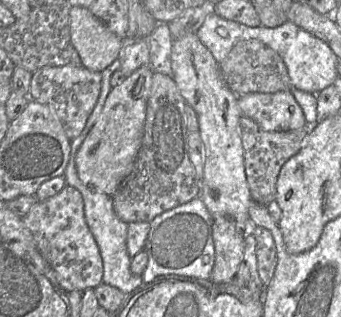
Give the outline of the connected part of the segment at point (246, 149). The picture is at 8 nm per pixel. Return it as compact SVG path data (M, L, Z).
M241 116L239 130L242 139L243 159L247 184L252 200L268 205L276 197L276 182L282 166L299 152L309 127L290 131L264 131L252 119Z

